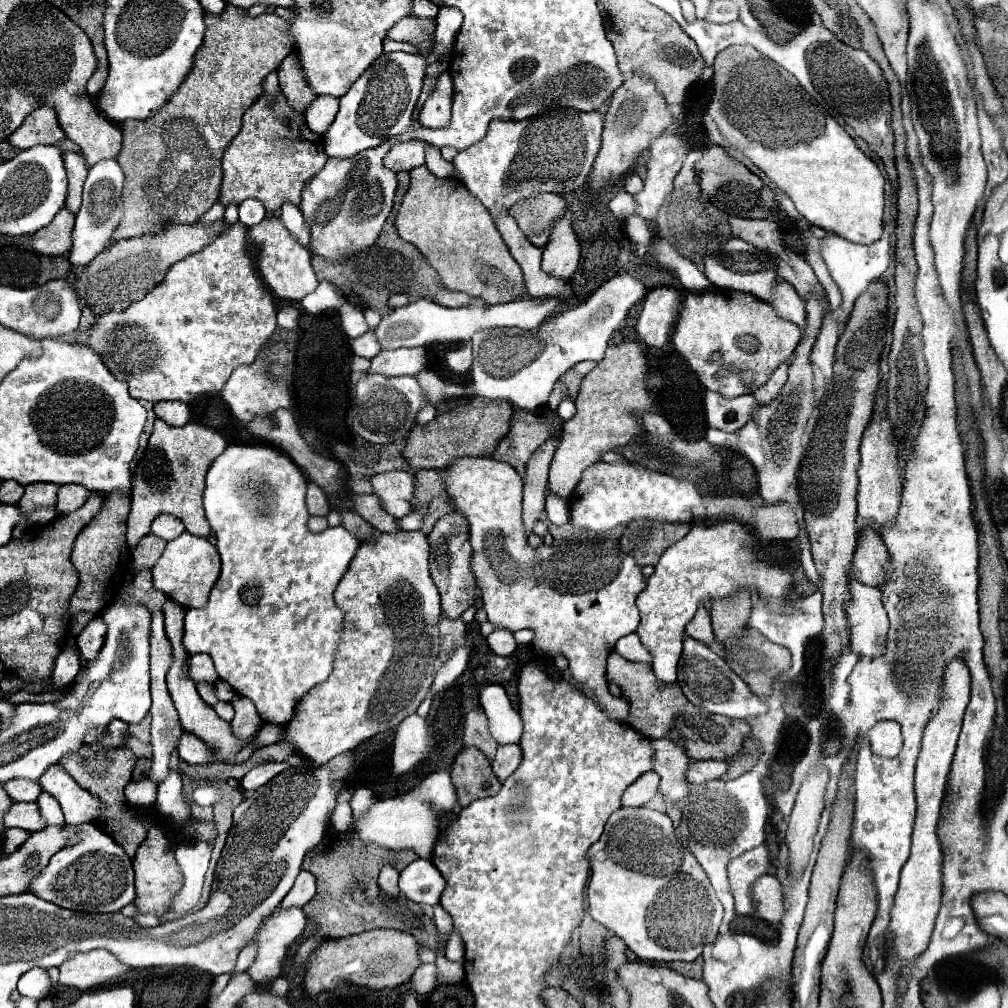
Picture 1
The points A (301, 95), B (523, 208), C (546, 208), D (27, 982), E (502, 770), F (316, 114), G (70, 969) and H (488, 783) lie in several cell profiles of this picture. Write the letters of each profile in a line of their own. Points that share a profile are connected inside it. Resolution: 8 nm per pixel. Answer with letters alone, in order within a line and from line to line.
A
B C
D
E
F
G
H

